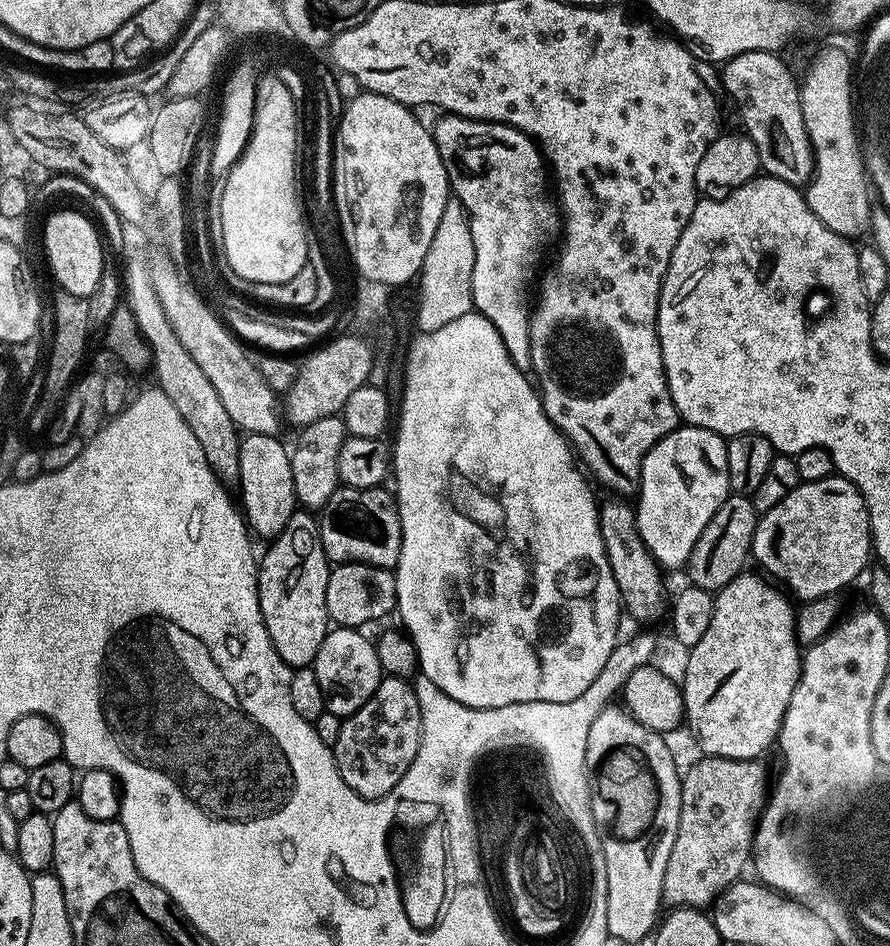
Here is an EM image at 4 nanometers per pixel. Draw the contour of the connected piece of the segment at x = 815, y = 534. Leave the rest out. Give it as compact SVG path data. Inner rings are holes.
M833 474L818 482L800 483L797 488L790 490L790 494L786 494L786 498L782 498L782 502L778 502L778 506L757 519L751 559L757 560L765 568L763 571L779 581L797 601L807 602L842 591L864 567L869 567L868 556L870 560L873 552L872 525L868 522L864 496L845 476Z

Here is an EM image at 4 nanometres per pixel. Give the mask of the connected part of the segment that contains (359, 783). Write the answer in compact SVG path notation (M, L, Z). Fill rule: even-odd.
M385 675L371 698L352 716L343 717L338 742L334 746L336 769L342 774L342 782L346 782L346 786L350 786L350 790L354 790L357 796L364 797L368 802L379 801L381 796L402 782L402 774L410 770L410 762L414 762L418 754L421 738L422 714L415 687L407 679Z

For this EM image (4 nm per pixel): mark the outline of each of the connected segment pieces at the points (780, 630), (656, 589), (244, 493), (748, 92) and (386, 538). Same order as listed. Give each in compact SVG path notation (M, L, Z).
M745 570L741 572L739 576L734 577L725 588L715 593L714 614L710 618L710 627L707 628L706 634L702 634L702 642L698 642L687 653L688 665L684 668L684 680L682 679L684 714L687 727L692 727L692 732L696 735L697 742L700 743L701 749L699 751L706 756L732 758L734 760L754 760L763 757L765 755L763 752L766 751L771 744L773 747L773 745L777 743L780 727L782 726L782 718L786 714L786 706L790 706L790 694L794 694L794 686L800 677L802 648L798 643L796 634L797 609L795 607L792 609L793 601L789 599L771 579L765 578L763 575L760 576L755 576L751 570Z
M608 498L599 505L600 533L604 539L604 549L610 562L610 570L614 574L614 582L618 586L621 605L636 620L641 620L641 625L648 626L651 620L656 620L660 615L665 615L670 604L670 592L664 589L664 576L660 564L646 550L642 538L638 534L636 513L628 508L623 499Z
M248 434L240 441L238 454L238 500L242 505L245 521L257 537L275 538L290 522L293 512L297 511L296 491L294 490L294 470L289 449L284 449L279 435Z
M747 52L727 61L722 68L722 88L732 95L744 119L743 131L751 137L760 155L761 169L787 184L807 185L816 171L812 143L802 118L800 86L792 77L783 55L775 52Z
M383 487L337 488L318 516L320 541L329 561L395 569L402 546L402 522L395 495L384 491Z

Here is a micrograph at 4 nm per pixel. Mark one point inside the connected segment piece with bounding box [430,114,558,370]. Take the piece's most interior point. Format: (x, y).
(498, 173)

